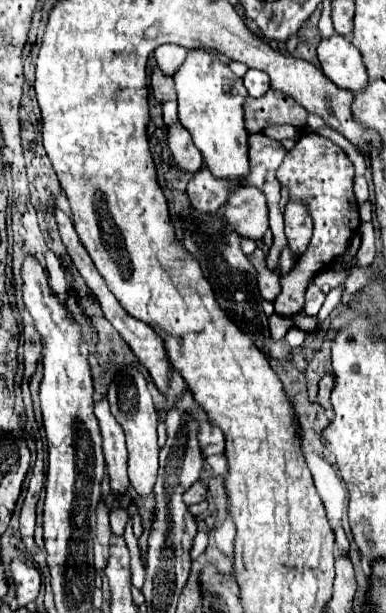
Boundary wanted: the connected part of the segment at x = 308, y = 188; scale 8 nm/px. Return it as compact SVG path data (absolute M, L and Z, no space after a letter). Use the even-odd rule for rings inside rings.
M305 133L297 139L295 147L287 151L283 163L279 165L277 179L287 187L287 199L297 201L307 207L313 219L313 237L309 249L295 263L299 269L291 269L287 277L281 277L283 291L273 301L279 315L295 315L303 309L307 283L323 269L328 269L333 259L341 257L347 251L347 245L355 233L355 227L361 225L359 207L353 195L353 163L341 147L317 133Z

